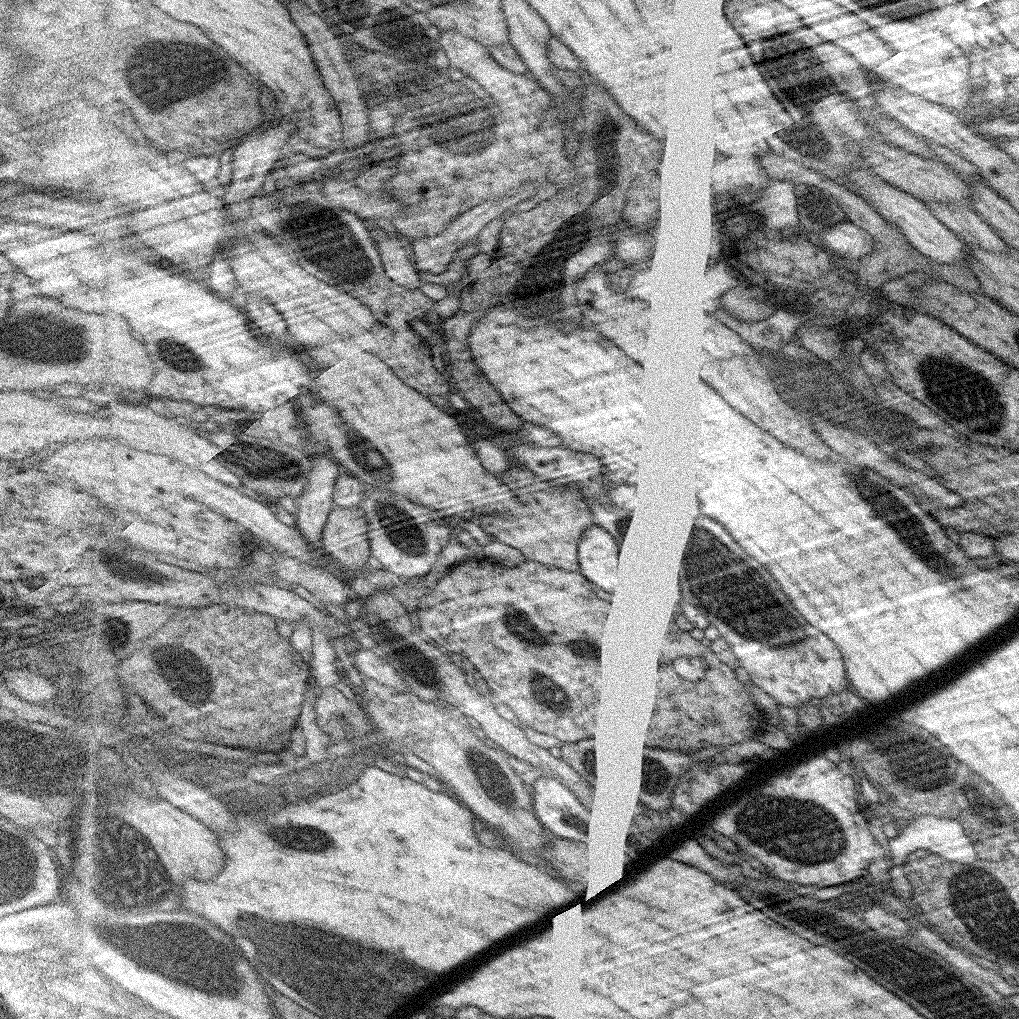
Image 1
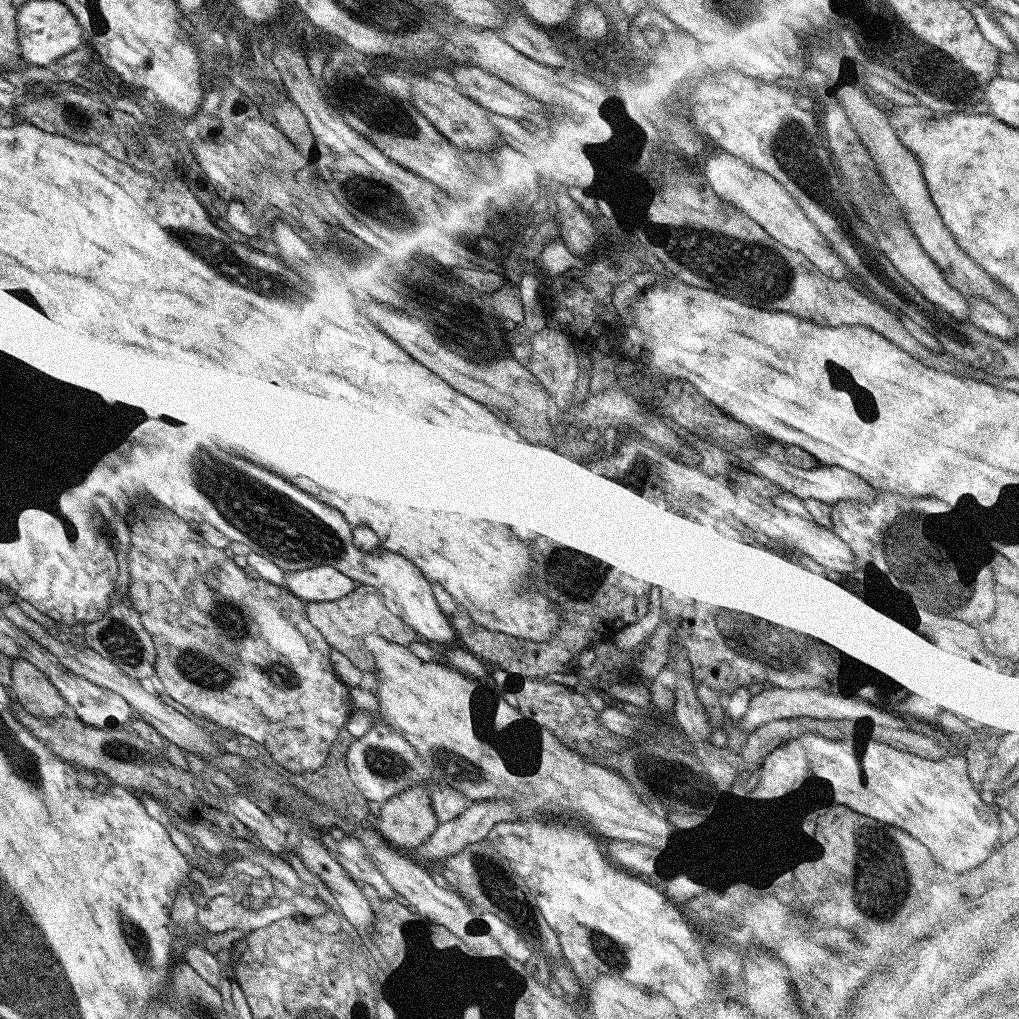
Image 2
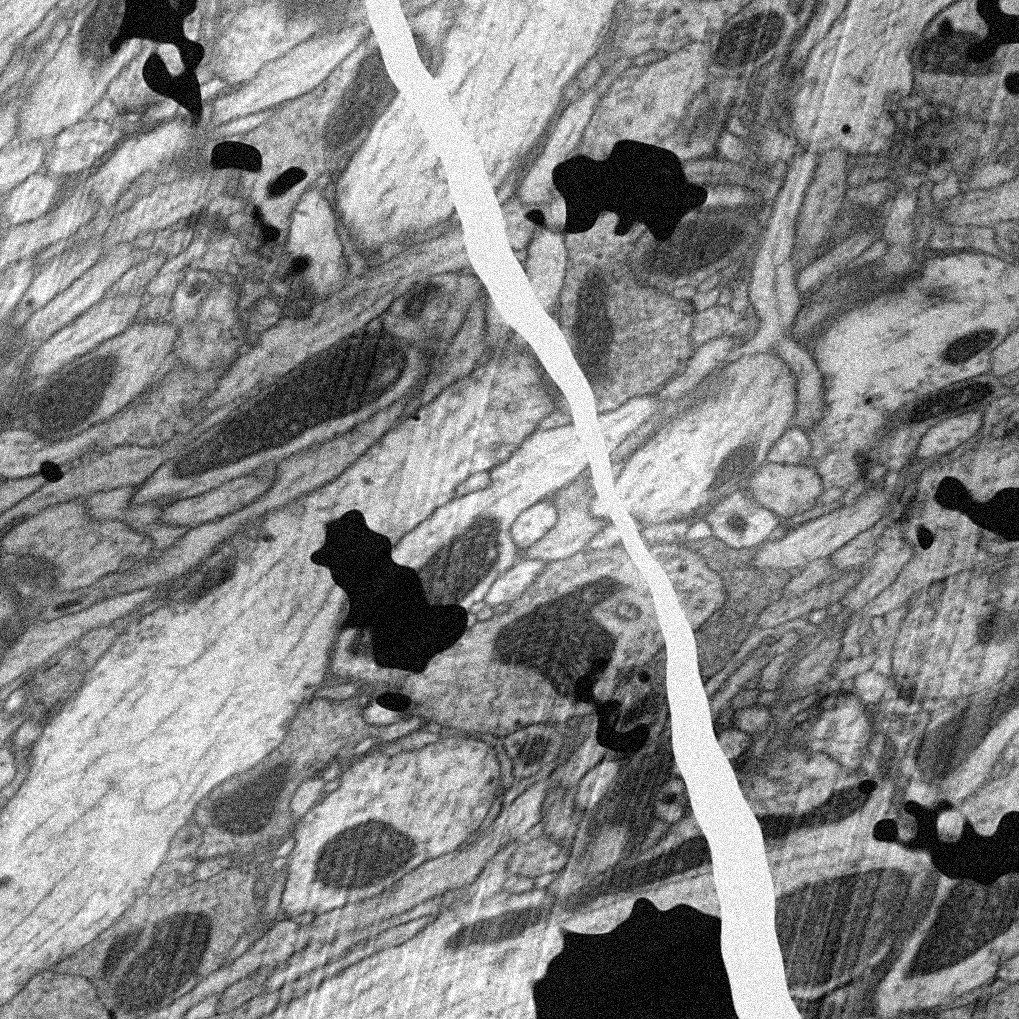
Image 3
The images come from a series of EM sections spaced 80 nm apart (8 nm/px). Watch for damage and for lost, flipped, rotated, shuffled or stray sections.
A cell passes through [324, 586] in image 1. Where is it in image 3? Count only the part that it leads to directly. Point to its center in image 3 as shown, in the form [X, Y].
[816, 573]

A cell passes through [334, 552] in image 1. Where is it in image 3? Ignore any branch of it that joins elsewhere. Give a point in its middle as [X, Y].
[787, 490]

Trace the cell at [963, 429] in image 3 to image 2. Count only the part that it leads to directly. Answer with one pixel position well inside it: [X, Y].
[507, 938]

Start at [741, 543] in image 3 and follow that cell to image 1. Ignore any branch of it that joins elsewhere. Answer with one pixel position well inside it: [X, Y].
[404, 539]

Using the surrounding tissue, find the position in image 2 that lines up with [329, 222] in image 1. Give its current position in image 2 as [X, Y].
[699, 779]

